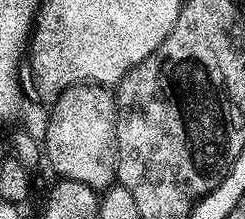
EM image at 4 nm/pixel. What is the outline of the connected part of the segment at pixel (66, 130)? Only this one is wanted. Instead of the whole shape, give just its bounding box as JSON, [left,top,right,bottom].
[45,83,116,193]

